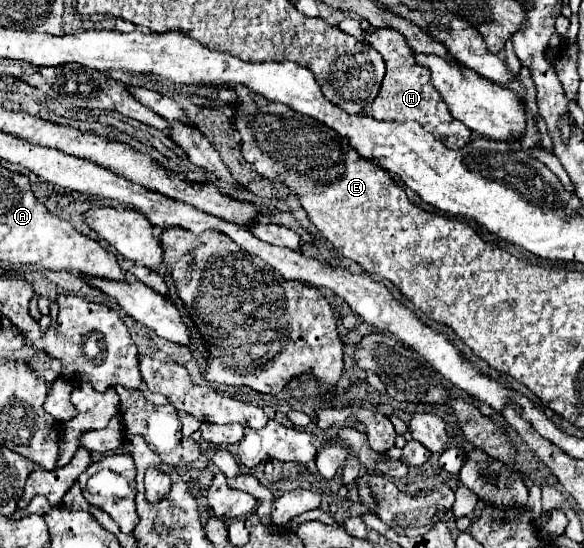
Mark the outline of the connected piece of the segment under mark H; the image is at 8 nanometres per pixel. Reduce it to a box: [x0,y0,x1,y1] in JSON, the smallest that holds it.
[365,27,471,149]

